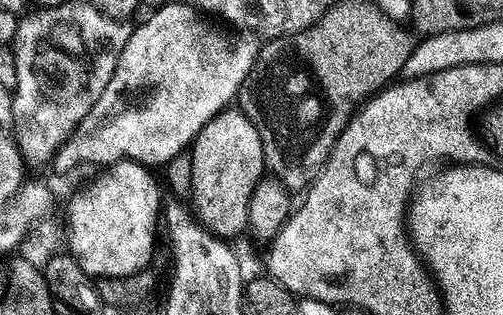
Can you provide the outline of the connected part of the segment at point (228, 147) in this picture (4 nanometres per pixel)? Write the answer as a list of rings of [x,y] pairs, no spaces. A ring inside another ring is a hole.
[[[224,108],[201,128],[189,147],[193,182],[190,201],[200,222],[212,234],[239,234],[247,226],[249,196],[264,177],[263,141],[253,124],[238,108]],[[195,201],[195,206],[194,202]]]

